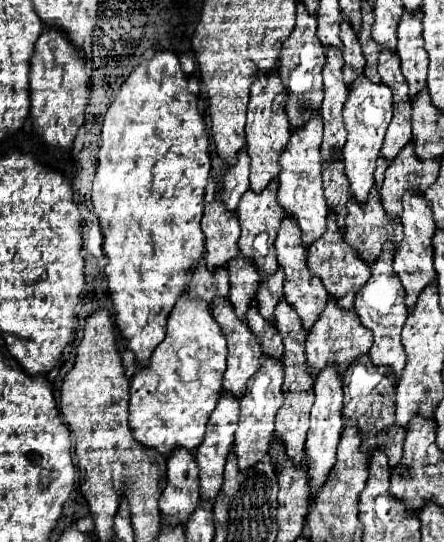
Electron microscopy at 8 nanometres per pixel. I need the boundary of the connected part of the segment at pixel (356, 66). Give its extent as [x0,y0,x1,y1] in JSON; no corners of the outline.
[341,16,365,84]

